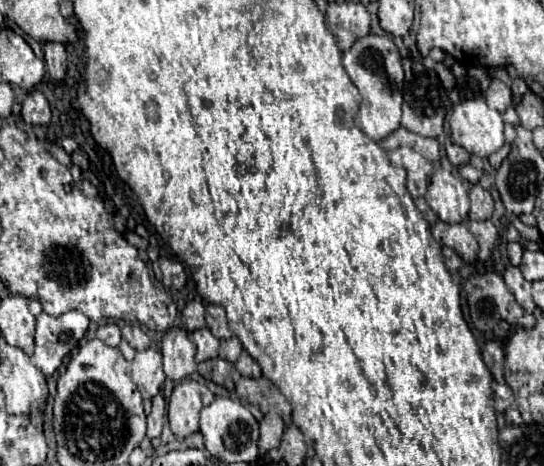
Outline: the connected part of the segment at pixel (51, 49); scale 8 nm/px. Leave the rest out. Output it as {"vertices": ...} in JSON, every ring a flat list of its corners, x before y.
{"vertices":[[46,41,42,43,42,51,44,51,44,59,46,59,46,69,52,77,52,81,62,81,64,73,66,73,66,51,62,43,52,43]]}

